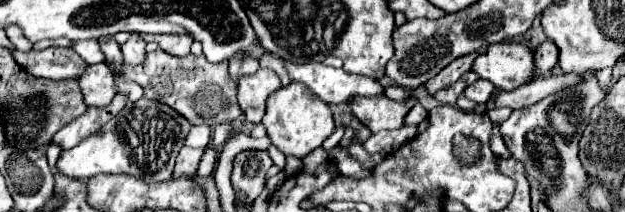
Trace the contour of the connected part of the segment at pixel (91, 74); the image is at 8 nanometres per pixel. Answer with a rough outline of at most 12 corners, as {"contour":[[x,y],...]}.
{"contour":[[105,63],[79,79],[85,105],[105,107],[117,85]]}

